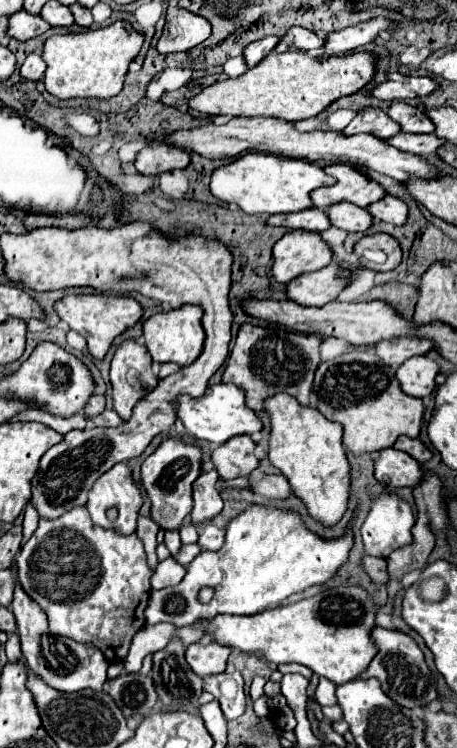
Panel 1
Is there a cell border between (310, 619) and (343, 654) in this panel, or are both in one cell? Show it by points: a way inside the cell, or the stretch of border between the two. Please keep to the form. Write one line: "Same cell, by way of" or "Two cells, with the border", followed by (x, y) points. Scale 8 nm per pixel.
Same cell, by way of (323, 640)

